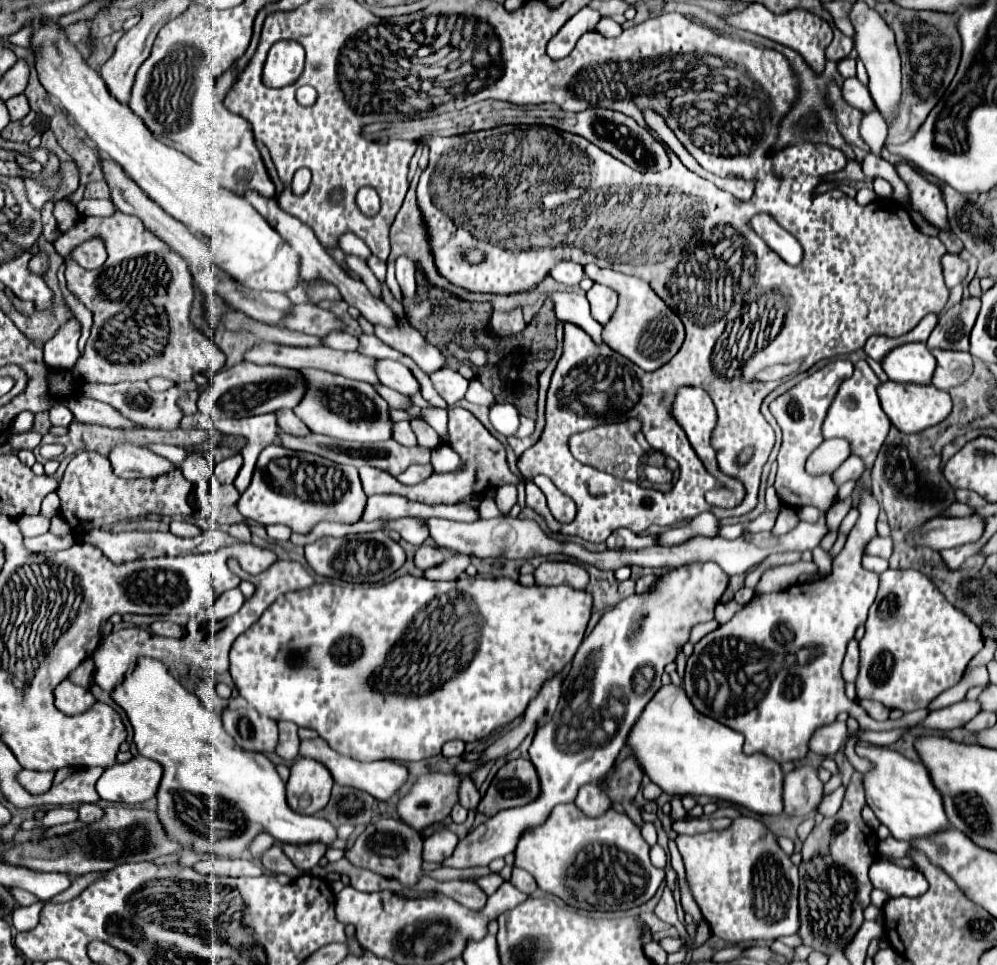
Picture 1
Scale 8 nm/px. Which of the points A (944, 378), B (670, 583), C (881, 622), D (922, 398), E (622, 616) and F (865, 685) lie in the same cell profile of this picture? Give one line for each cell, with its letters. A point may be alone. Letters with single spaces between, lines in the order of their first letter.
A
B E
C F
D

